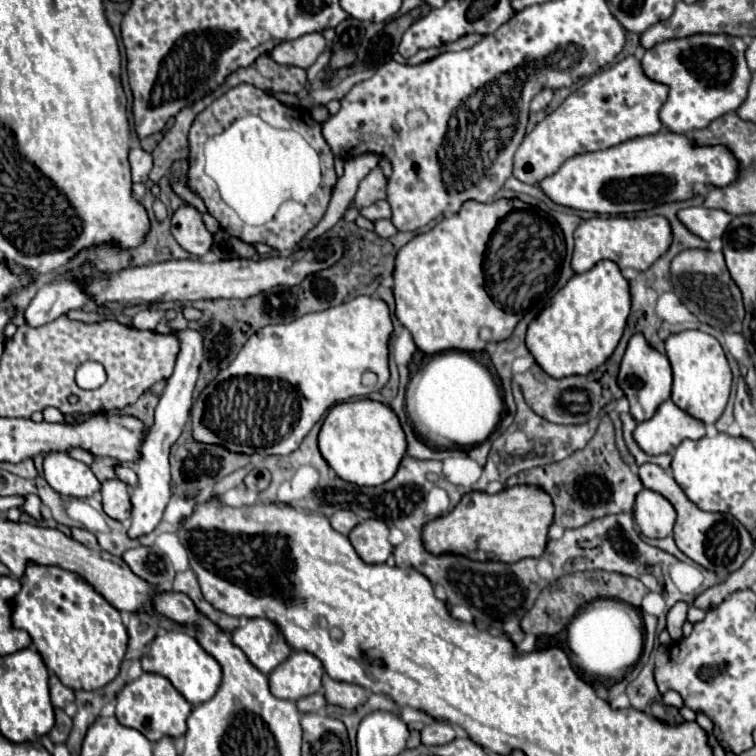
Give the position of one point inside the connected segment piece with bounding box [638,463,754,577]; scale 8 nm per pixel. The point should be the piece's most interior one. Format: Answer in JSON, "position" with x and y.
{"position":[718,541]}

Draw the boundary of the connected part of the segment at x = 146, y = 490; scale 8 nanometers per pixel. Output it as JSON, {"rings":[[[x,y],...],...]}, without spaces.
{"rings":[[[164,321],[157,325],[156,331],[163,334],[174,333],[180,341],[180,353],[178,353],[178,359],[176,359],[176,365],[174,365],[174,373],[166,379],[164,393],[160,395],[160,401],[156,405],[154,423],[146,431],[144,443],[140,447],[140,459],[134,463],[138,483],[136,483],[136,487],[130,487],[130,499],[132,499],[132,517],[130,517],[132,523],[130,523],[130,529],[128,529],[130,537],[140,537],[140,535],[150,533],[160,523],[160,519],[164,515],[164,509],[166,509],[166,505],[172,497],[168,455],[170,455],[170,447],[176,443],[176,439],[182,433],[182,427],[188,421],[188,413],[190,413],[190,407],[192,407],[192,391],[194,391],[196,379],[198,379],[200,363],[204,359],[202,339],[208,333],[206,327],[202,331],[196,331],[196,329],[176,331]]]}

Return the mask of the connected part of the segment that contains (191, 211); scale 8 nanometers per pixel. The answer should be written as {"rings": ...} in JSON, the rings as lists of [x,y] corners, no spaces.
{"rings":[[[182,205],[174,213],[172,235],[182,249],[186,249],[188,253],[196,257],[204,257],[212,249],[212,243],[214,243],[214,237],[204,227],[200,213],[190,205]]]}

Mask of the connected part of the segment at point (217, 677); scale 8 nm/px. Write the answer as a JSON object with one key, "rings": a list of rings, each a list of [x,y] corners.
{"rings":[[[166,631],[164,635],[154,637],[148,653],[142,657],[142,669],[170,679],[172,685],[192,705],[212,699],[222,681],[222,669],[220,669],[218,661],[210,653],[206,653],[192,635],[188,635],[184,631]]]}

